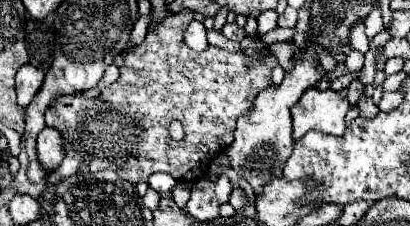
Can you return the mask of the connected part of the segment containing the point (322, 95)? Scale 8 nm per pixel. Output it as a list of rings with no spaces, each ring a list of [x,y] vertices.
[[[306,89],[300,101],[292,107],[294,139],[300,139],[310,129],[342,135],[346,129],[344,115],[348,109],[348,99],[334,89]]]

